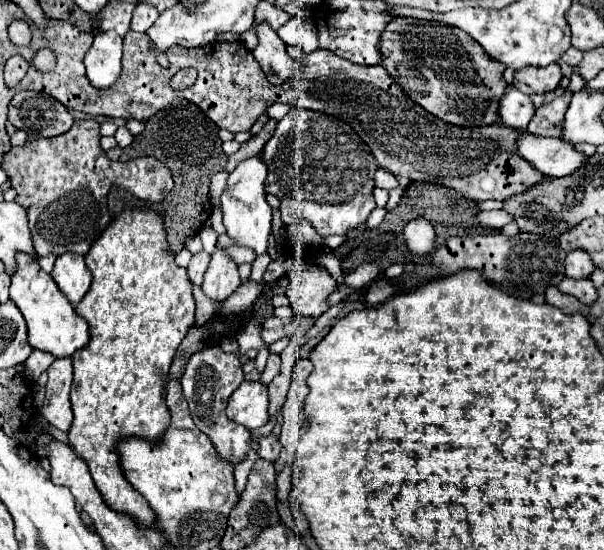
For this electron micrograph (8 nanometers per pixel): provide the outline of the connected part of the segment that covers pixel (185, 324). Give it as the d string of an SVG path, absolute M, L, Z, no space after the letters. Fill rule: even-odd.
M125 210L85 254L85 264L93 274L93 282L89 292L75 306L75 312L89 324L89 342L73 354L75 378L71 386L71 408L75 418L69 430L69 444L87 462L105 504L111 510L129 514L143 528L157 528L157 514L131 486L131 482L123 478L125 472L119 462L117 444L123 438L159 442L171 424L171 412L165 404L165 386L169 382L169 368L173 364L175 350L187 336L189 326L193 326L195 314L195 300L187 270L179 268L173 258L175 254L165 240L161 216L145 210Z

